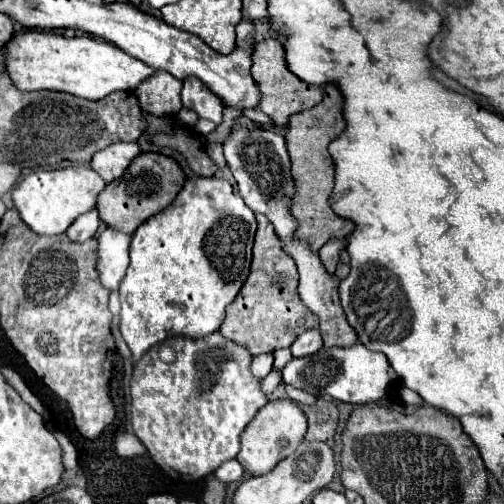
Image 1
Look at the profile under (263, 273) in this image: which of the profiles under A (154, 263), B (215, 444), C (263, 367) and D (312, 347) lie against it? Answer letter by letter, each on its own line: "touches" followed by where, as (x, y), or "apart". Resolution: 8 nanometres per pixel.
A: touches (247, 274)
B: touches (236, 342)
C: touches (263, 352)
D: touches (302, 333)

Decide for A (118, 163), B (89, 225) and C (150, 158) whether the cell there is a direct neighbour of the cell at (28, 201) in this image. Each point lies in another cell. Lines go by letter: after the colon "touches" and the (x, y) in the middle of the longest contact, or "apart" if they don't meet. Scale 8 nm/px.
A: touches (99, 175)
B: touches (77, 217)
C: touches (98, 195)

